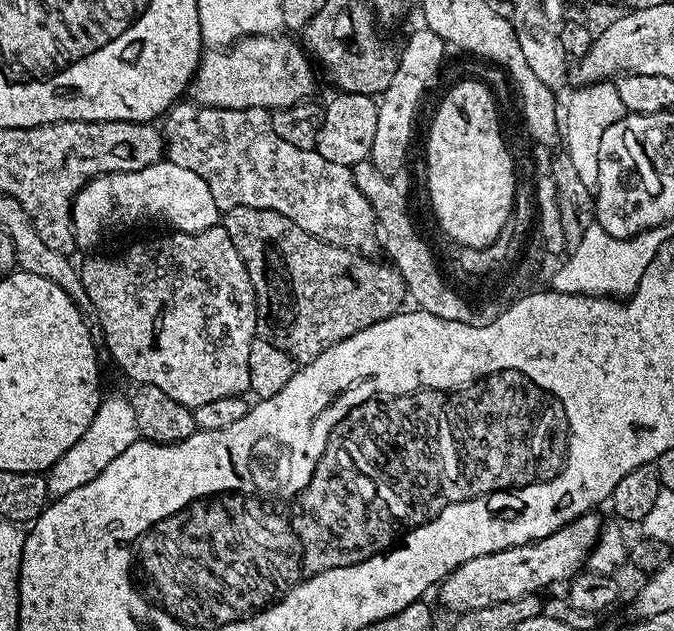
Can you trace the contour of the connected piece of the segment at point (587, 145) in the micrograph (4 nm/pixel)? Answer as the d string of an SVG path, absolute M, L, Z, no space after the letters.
M601 82L575 89L577 92L568 100L568 109L562 112L562 144L574 162L574 170L582 178L582 183L595 189L598 182L598 146L602 146L602 134L621 120L625 113L622 98L615 83Z

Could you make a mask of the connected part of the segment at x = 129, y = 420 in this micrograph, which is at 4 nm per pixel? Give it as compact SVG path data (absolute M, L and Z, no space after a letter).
M105 395L96 411L94 422L90 424L90 430L86 430L86 434L48 469L46 479L49 497L61 498L78 490L80 486L86 486L88 482L94 482L121 454L128 452L130 446L134 446L138 439L141 439L141 435L138 430L138 418L134 418L131 399L127 395Z

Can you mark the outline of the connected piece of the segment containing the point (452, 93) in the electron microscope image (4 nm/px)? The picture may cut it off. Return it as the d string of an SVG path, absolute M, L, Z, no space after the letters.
M465 78L444 96L428 132L428 200L440 228L464 250L488 250L514 215L516 164L502 138L502 119L491 89L475 78Z

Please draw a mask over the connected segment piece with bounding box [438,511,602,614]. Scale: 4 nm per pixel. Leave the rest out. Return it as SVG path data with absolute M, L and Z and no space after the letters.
M595 511L582 514L566 526L554 530L554 534L534 540L530 544L465 560L439 581L438 593L440 592L441 602L452 614L459 614L543 593L543 588L548 588L559 580L571 581L572 577L587 565L592 549L600 540L602 520L596 515Z

